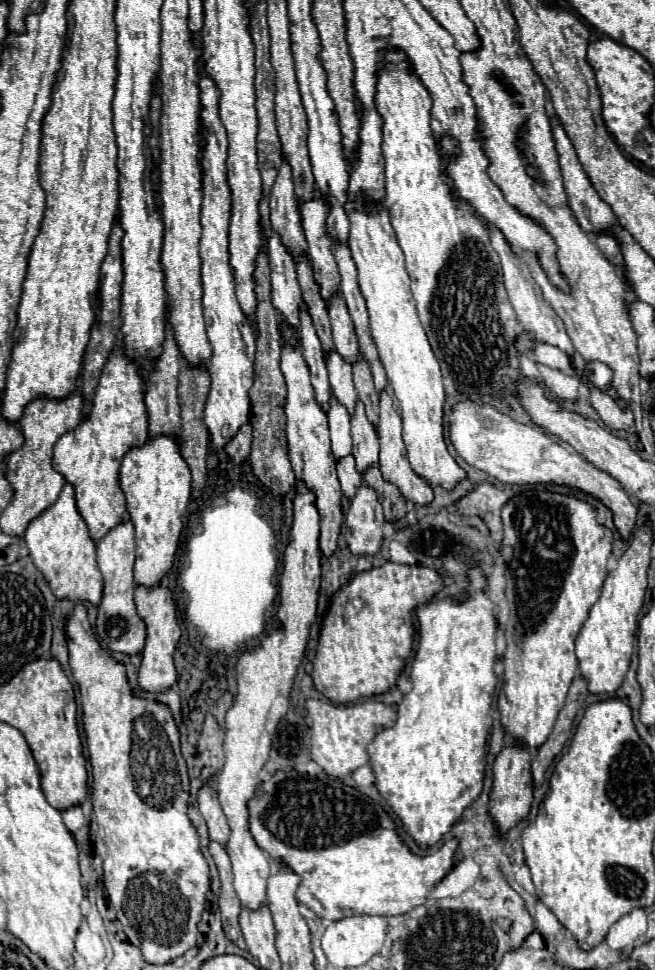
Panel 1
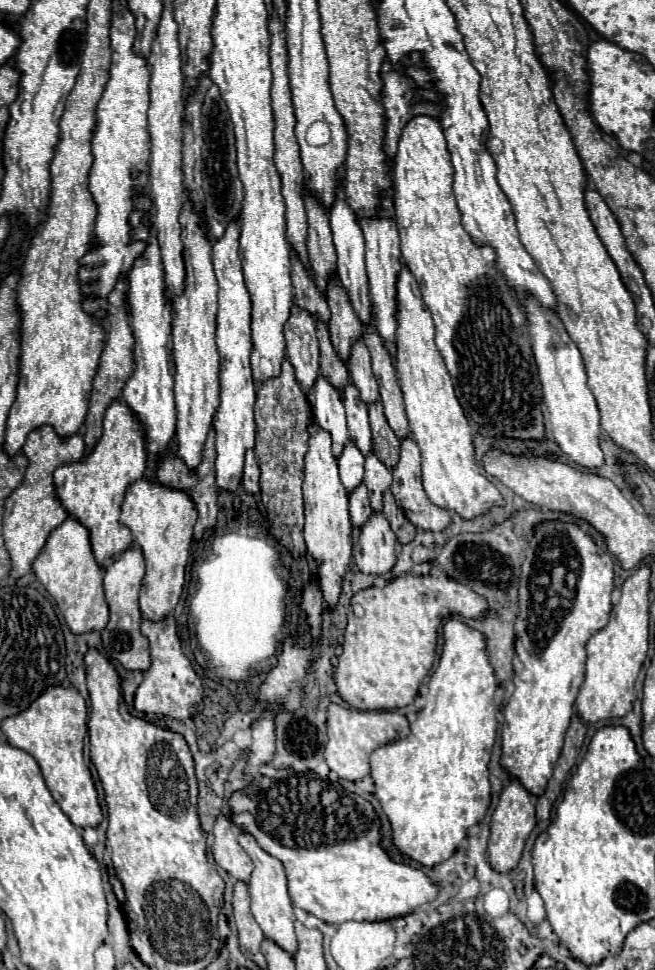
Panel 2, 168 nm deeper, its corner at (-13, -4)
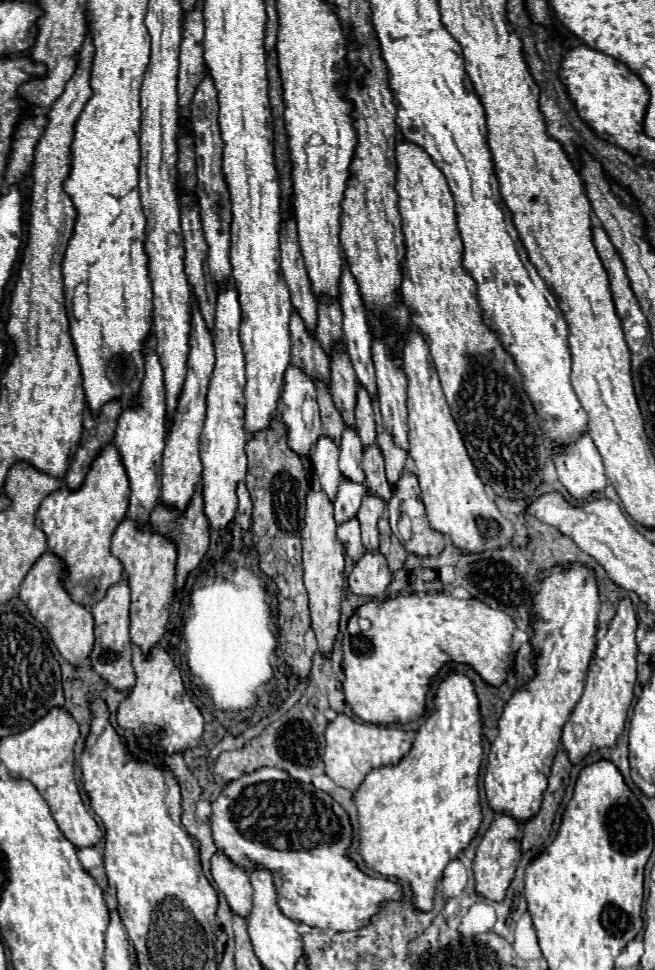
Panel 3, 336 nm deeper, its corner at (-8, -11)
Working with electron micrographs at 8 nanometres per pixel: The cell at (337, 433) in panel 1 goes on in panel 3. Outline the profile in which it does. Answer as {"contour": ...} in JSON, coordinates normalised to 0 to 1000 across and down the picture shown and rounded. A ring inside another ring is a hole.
{"contour":[[[521,495],[515,513],[508,518],[511,522],[511,538],[524,540],[530,536],[539,536],[545,532],[545,526],[551,522],[551,515],[557,511],[554,499],[539,499],[536,495]]]}

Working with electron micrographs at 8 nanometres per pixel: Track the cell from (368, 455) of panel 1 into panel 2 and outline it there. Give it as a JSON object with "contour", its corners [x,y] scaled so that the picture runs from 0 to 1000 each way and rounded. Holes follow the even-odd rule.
{"contour":[[[565,465],[565,469],[559,471],[559,479],[556,479],[559,488],[556,488],[556,500],[565,506],[565,521],[571,527],[583,525],[583,508],[595,502],[598,496],[598,484],[592,484],[571,465]]]}

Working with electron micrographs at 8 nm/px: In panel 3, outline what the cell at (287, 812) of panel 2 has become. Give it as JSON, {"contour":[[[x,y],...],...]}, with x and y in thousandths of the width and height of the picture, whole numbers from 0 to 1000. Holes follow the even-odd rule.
{"contour":[[[395,792],[350,806],[322,827],[322,858],[331,876],[359,893],[377,899],[386,893],[408,895],[417,901],[423,932],[429,940],[450,951],[508,961],[548,959],[569,942],[576,942],[582,930],[612,926],[612,913],[606,909],[563,905],[530,885],[527,878],[536,870],[536,847],[530,837],[499,816],[481,814],[478,810],[460,810],[426,792]]]}

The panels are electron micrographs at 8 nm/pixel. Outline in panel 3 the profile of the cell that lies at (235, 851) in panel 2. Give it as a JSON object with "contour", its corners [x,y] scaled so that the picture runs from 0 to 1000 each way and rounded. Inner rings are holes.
{"contour":[[[334,878],[322,887],[322,901],[334,918],[344,922],[344,928],[353,940],[362,944],[380,946],[383,926],[386,926],[380,901],[371,895],[362,895],[347,882]]]}

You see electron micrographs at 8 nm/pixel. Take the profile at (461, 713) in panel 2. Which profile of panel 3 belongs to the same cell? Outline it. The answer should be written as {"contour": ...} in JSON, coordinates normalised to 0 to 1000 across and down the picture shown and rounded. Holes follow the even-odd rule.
{"contour":[[[685,695],[667,713],[664,734],[637,753],[627,775],[603,790],[582,790],[560,798],[551,812],[539,819],[548,843],[548,874],[563,897],[582,903],[600,903],[624,909],[634,938],[655,940],[661,936],[664,913],[676,895],[695,887],[722,866],[734,849],[728,802],[734,794],[734,736],[722,703],[704,695]]]}

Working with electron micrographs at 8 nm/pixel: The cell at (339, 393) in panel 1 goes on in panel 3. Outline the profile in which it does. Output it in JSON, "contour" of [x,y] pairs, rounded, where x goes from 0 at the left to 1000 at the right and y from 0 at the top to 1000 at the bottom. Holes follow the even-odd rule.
{"contour":[[[527,441],[524,454],[521,454],[521,470],[518,470],[518,482],[521,489],[530,495],[557,497],[557,489],[551,485],[551,470],[554,470],[554,460],[548,456],[548,449],[539,441]]]}

